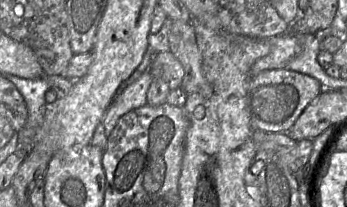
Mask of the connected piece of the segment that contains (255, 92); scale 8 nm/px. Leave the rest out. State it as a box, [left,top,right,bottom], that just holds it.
[246,68,322,133]

